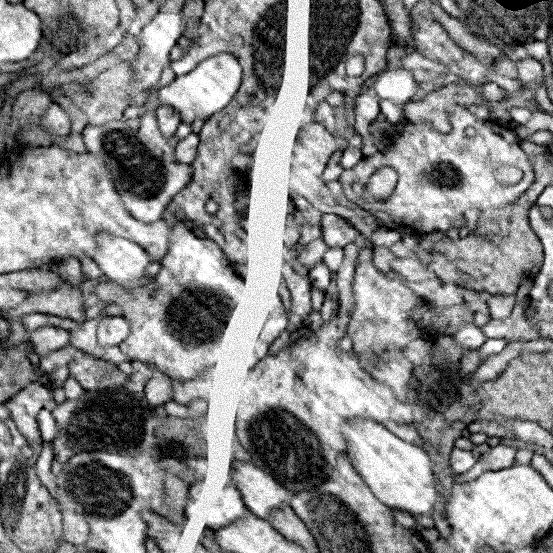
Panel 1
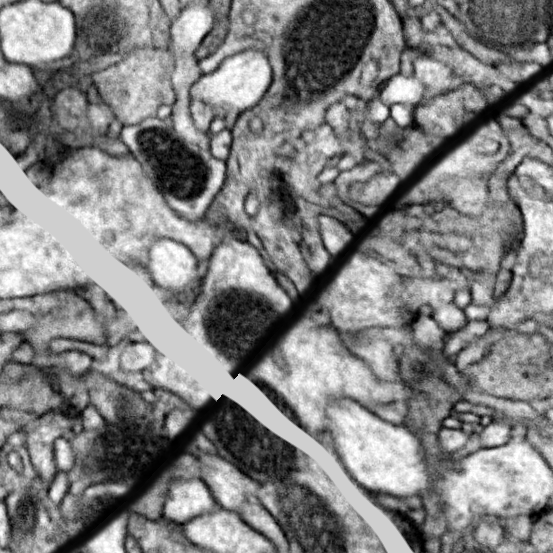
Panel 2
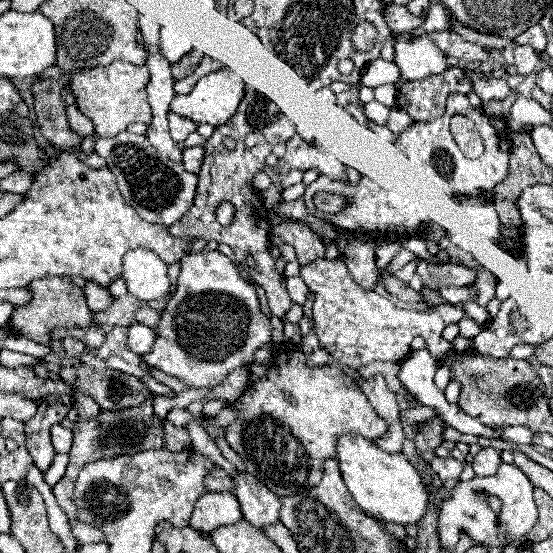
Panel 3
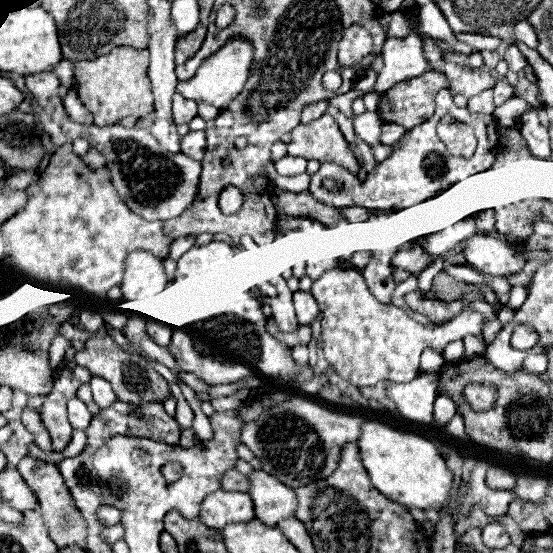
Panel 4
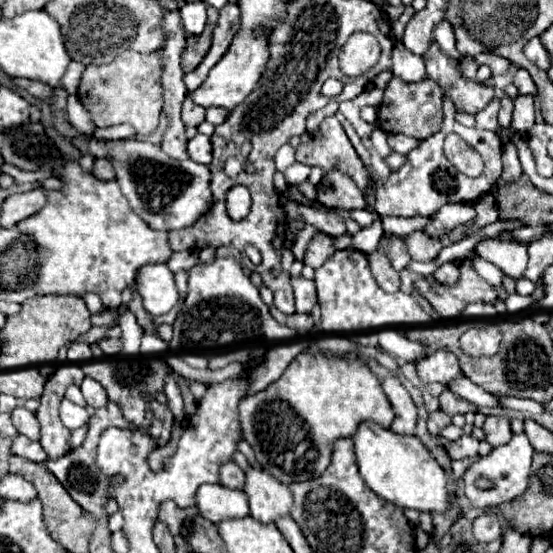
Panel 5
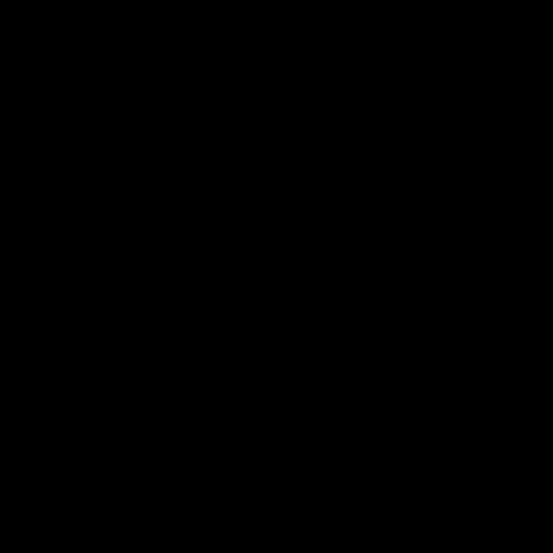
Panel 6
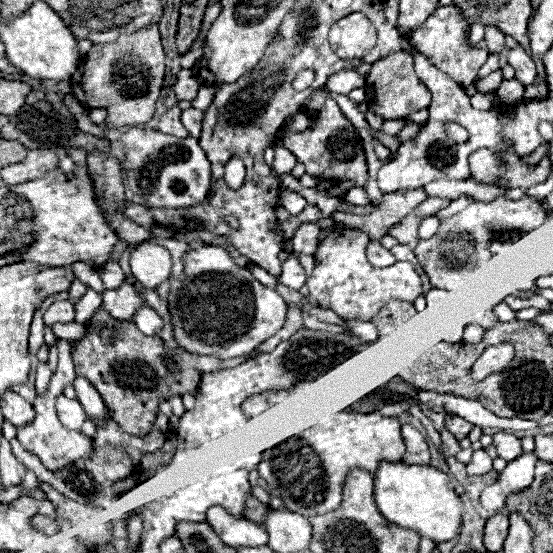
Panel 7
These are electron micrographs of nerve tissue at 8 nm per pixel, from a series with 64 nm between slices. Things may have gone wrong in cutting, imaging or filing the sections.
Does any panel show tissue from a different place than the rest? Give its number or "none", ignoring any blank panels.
none

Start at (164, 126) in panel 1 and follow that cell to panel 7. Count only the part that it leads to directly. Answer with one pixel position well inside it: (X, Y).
(187, 84)

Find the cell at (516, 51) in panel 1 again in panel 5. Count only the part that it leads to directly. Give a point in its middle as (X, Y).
(534, 52)

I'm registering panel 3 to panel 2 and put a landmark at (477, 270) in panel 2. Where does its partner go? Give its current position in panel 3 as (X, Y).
(467, 301)

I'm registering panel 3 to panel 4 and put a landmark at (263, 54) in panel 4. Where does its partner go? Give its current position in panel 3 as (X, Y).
(278, 42)

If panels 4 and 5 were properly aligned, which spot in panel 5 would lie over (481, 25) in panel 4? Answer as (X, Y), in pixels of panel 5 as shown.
(487, 45)

